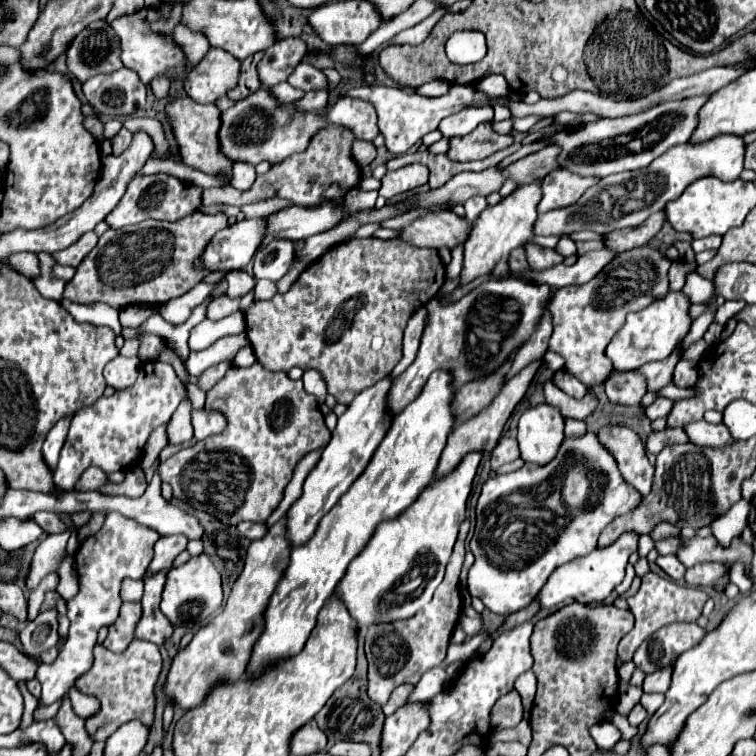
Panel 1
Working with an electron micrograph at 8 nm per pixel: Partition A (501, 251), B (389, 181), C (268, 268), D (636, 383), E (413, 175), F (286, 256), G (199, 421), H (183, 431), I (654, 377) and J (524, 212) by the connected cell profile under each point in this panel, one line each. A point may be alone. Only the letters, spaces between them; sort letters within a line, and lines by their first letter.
A J
B E
C F
D
G
H
I

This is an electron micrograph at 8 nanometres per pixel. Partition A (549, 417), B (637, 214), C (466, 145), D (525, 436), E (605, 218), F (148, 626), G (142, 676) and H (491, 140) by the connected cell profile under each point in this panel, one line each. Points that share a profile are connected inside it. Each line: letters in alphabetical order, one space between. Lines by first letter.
A D
B E
C H
F
G

